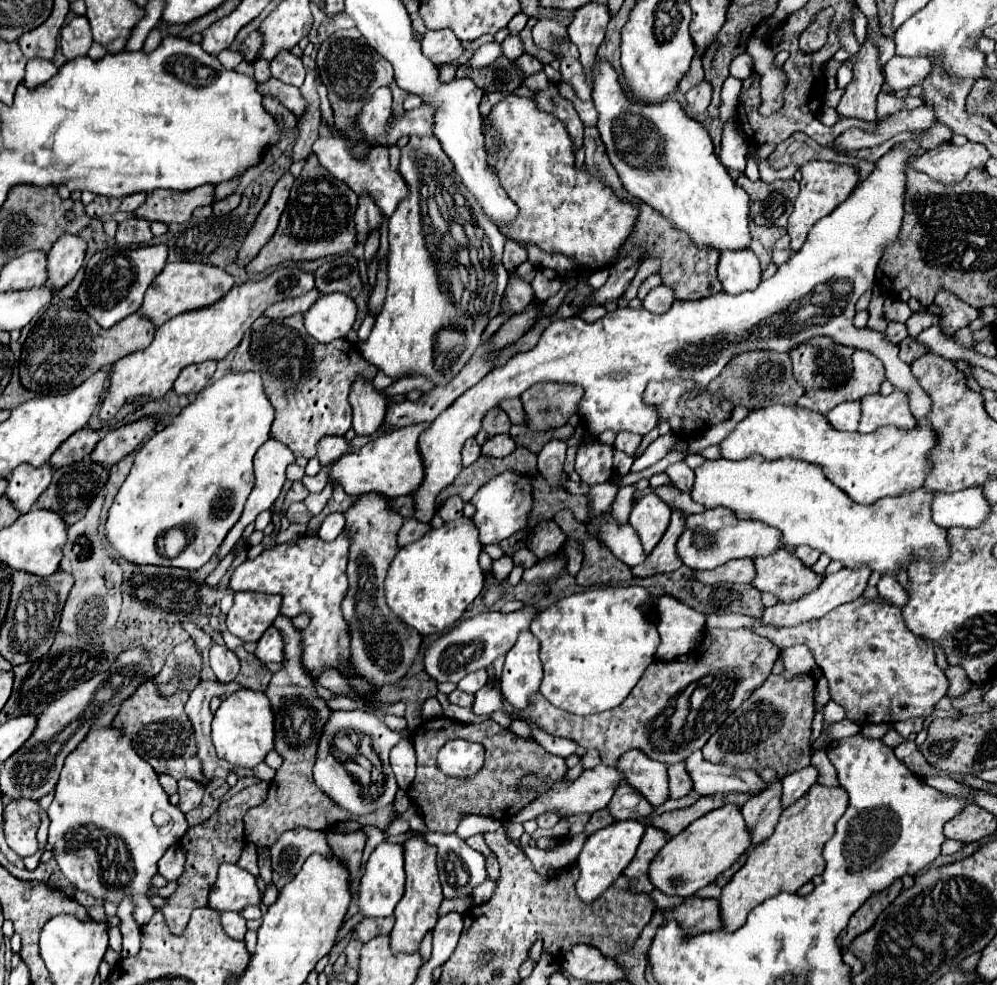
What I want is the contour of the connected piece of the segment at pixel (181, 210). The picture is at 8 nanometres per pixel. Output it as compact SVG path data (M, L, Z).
M203 185L185 193L157 189L147 195L145 203L135 211L135 217L161 223L185 223L189 221L193 209L213 203L213 189L213 185Z

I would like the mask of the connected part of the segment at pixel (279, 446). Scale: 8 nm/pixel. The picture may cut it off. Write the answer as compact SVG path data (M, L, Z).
M269 439L267 443L261 445L259 453L255 453L255 479L257 479L257 481L255 481L255 487L253 487L247 503L245 503L245 511L243 511L241 519L237 521L237 525L229 531L229 535L227 535L225 541L221 543L221 547L219 547L219 551L217 551L217 557L219 557L219 559L223 559L223 557L233 549L233 545L241 539L243 529L245 529L249 523L253 523L255 517L257 517L261 511L271 509L271 505L275 503L275 499L279 497L279 493L281 493L281 489L283 489L283 485L285 485L285 479L287 479L287 477L285 477L285 471L287 471L287 467L289 467L291 463L295 463L295 455L287 449L287 445L283 445L283 443L275 441L275 439Z

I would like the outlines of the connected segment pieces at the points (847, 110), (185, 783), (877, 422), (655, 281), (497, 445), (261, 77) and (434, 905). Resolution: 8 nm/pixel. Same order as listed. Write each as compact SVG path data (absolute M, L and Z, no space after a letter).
M867 39L861 45L861 51L855 55L855 73L853 81L847 85L845 95L837 107L839 119L863 119L873 123L875 121L875 99L883 85L883 75L879 71L879 51Z
M181 779L179 781L179 803L177 807L183 811L183 813L189 813L193 809L199 807L201 799L203 799L203 787L191 779Z
M893 391L891 395L867 395L861 399L859 433L873 433L879 427L895 425L897 429L913 429L917 421L909 413L907 395Z
M659 274L651 275L646 279L646 281L641 285L639 288L637 297L643 301L643 299L646 297L648 292L652 290L653 288L659 286L662 284L662 278Z
M495 435L491 437L483 447L481 447L481 455L485 457L507 457L509 453L515 451L515 443L509 435Z
M265 59L253 61L253 67L255 67L255 81L257 81L257 83L265 83L265 81L269 81L271 71L269 71L269 63L267 63Z
M421 835L409 839L405 843L405 873L407 873L407 885L405 895L395 907L395 925L391 931L391 951L393 953L415 953L421 945L421 939L433 931L439 915L439 905L443 901L441 885L437 877L437 865L435 865L435 849L425 843Z

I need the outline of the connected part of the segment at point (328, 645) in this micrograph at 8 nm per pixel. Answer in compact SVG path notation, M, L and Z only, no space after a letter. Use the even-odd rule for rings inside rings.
M343 531L335 541L323 541L319 537L299 537L295 541L265 549L259 557L247 559L241 563L233 575L229 589L231 591L263 591L263 593L277 593L283 597L281 603L281 615L285 617L297 617L301 613L307 613L311 617L309 627L303 631L303 669L307 669L307 675L311 675L313 681L321 677L325 669L339 671L347 683L351 693L359 695L361 699L375 699L377 687L371 685L365 677L359 677L357 673L351 673L349 669L349 625L343 619L341 613L341 601L347 595L347 559L349 559L349 537Z

